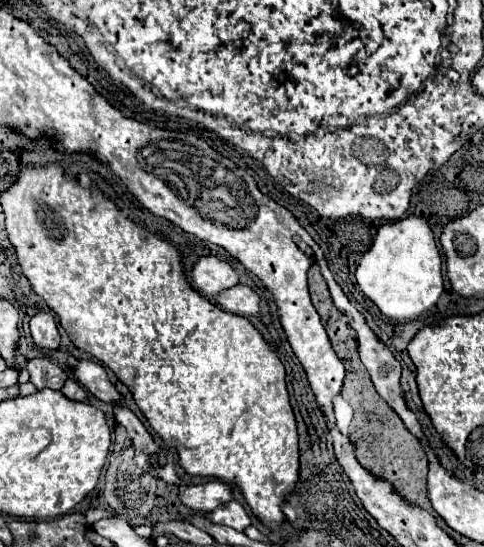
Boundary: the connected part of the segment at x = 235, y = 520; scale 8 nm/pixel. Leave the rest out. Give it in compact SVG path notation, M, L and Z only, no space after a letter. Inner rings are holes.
M229 501L229 503L223 503L221 507L213 509L211 511L211 521L217 523L217 525L233 527L235 531L245 531L251 525L251 519L249 519L247 511L237 501Z

